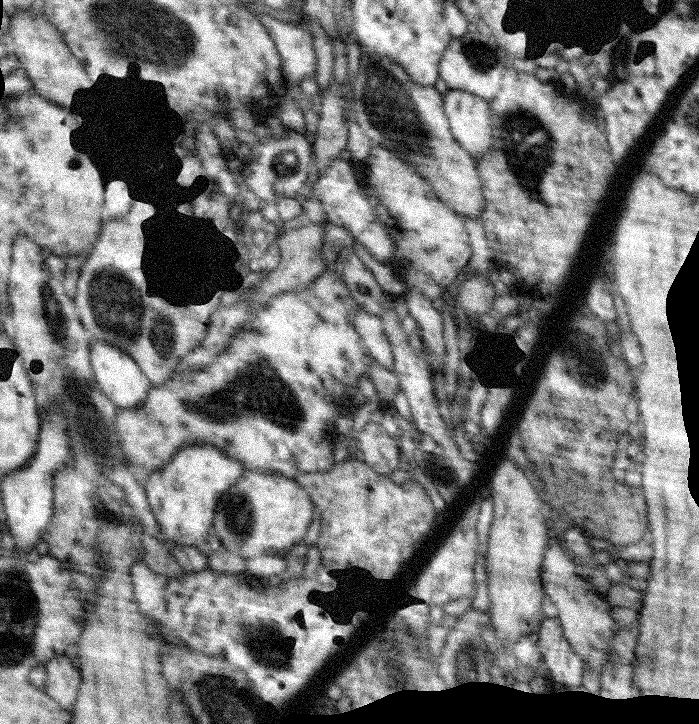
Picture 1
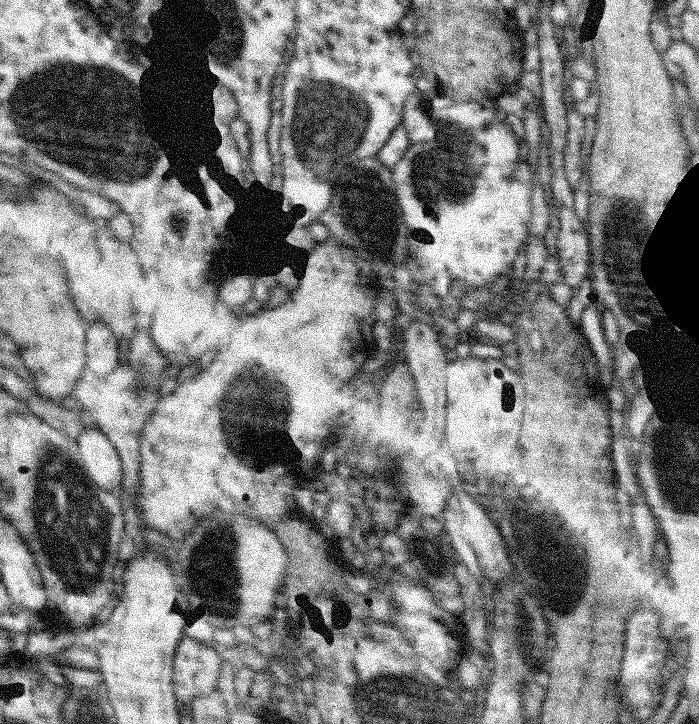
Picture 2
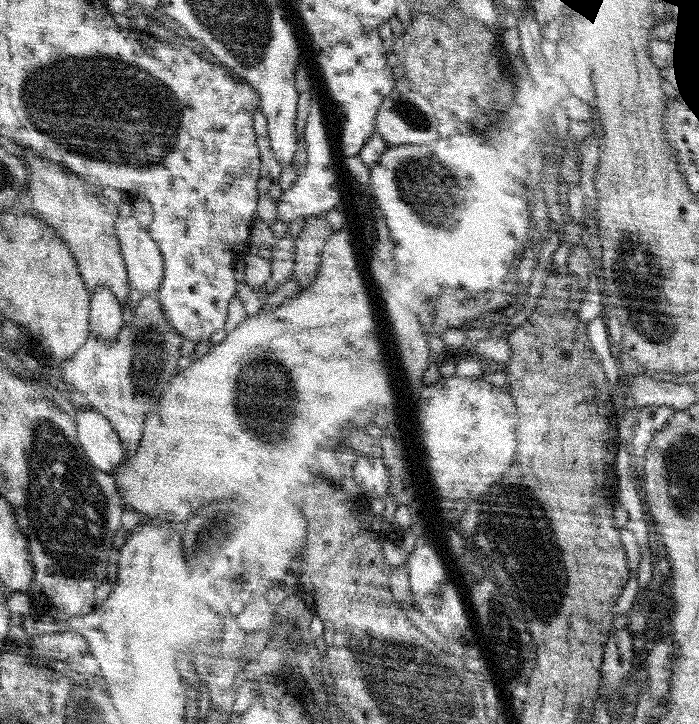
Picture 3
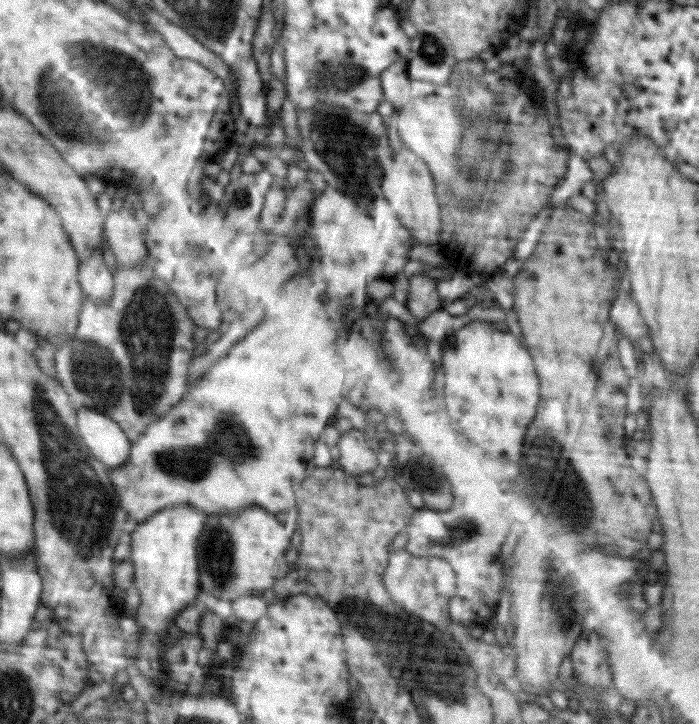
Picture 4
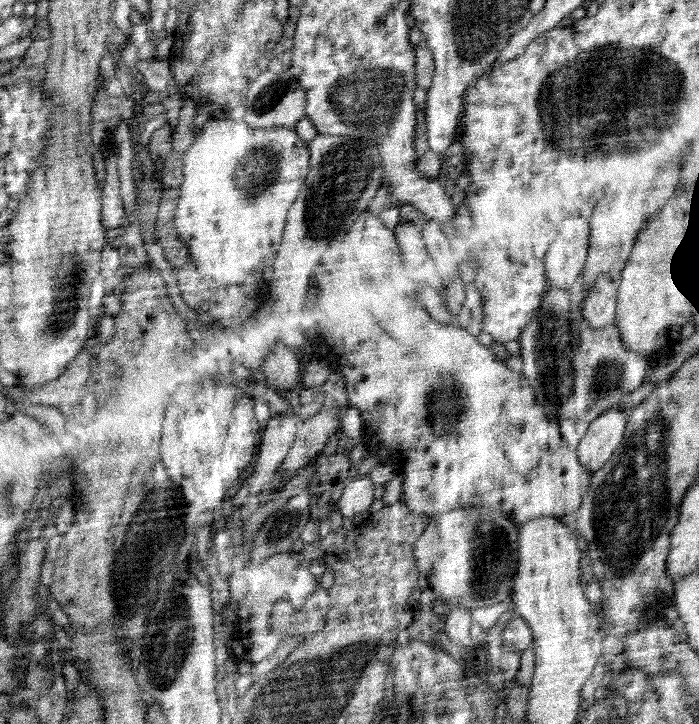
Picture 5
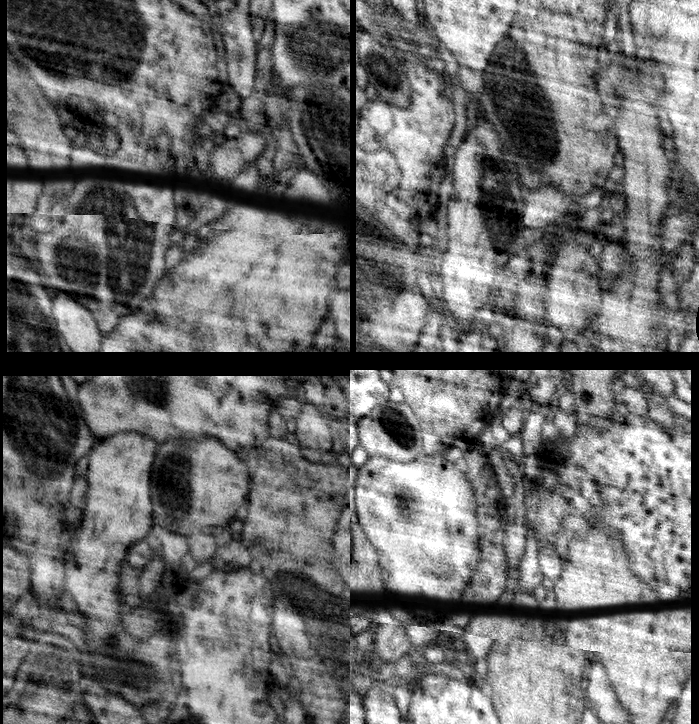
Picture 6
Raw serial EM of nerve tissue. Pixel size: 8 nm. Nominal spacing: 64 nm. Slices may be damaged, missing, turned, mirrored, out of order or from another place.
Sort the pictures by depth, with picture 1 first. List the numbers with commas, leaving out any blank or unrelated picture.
1, 4, 6, 5, 3, 2

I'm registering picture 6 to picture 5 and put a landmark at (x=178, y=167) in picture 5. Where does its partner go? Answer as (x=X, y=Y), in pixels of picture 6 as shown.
(x=485, y=506)

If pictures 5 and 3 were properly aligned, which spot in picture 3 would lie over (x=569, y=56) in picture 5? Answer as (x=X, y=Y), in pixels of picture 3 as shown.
(x=143, y=63)

